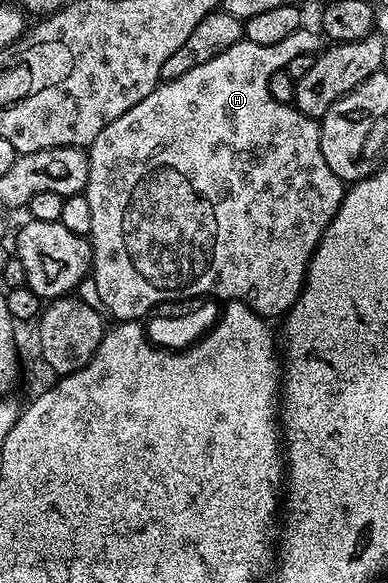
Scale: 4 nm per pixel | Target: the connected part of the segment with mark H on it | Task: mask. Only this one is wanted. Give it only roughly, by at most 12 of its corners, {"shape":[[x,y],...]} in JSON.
{"shape":[[237,41],[87,146],[105,313],[284,318],[345,197]]}

